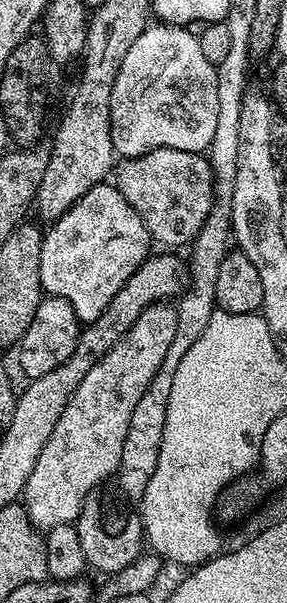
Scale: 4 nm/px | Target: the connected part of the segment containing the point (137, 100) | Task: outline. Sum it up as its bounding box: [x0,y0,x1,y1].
[110,23,218,157]

